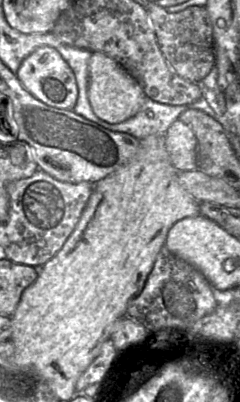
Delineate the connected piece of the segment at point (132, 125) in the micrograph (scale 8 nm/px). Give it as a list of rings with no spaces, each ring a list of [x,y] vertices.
[[[145,96],[140,110],[131,118],[116,124],[108,122],[96,124],[114,131],[130,134],[137,139],[143,139],[149,135],[165,135],[169,126],[188,109],[197,109],[216,119],[216,112],[202,96],[199,100],[188,105],[168,105],[151,100]]]

